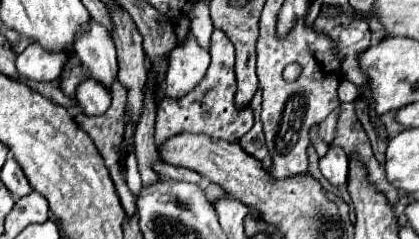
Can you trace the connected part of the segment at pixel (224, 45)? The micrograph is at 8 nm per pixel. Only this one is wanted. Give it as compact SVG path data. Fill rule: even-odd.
M213 30L211 34L211 64L201 78L201 82L181 98L167 98L163 96L157 106L157 120L155 120L155 142L161 144L165 136L175 136L177 132L205 132L207 136L238 142L243 134L253 128L253 110L251 108L237 108L235 106L235 52L231 40L221 32Z

